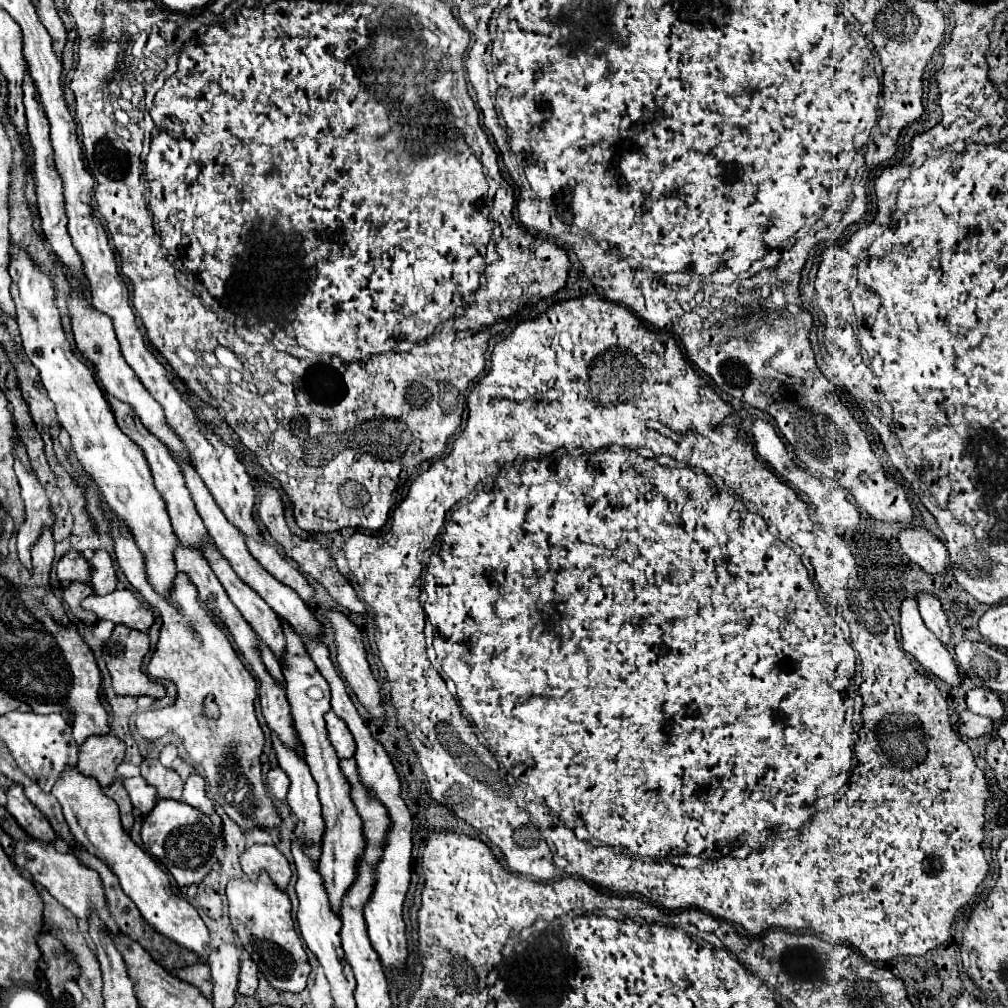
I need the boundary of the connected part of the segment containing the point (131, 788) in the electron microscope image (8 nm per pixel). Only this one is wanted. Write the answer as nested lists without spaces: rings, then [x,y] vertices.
[[[136,776],[136,778],[126,778],[124,780],[124,786],[132,798],[132,804],[136,810],[140,810],[140,814],[148,814],[156,802],[158,802],[158,794],[156,794],[156,788],[150,786],[148,782],[144,782],[142,776]]]

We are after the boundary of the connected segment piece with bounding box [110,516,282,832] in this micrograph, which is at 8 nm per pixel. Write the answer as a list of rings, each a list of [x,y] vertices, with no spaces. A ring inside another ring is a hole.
[[[110,516],[110,520],[120,568],[124,570],[128,582],[146,598],[154,610],[160,612],[164,620],[156,652],[148,664],[148,674],[156,680],[170,680],[178,688],[176,704],[170,708],[146,710],[138,714],[138,732],[148,740],[156,740],[168,732],[174,732],[184,742],[190,758],[204,768],[210,798],[224,808],[224,812],[242,828],[242,832],[254,828],[278,828],[282,818],[274,800],[268,796],[260,774],[264,734],[254,712],[254,676],[246,670],[218,622],[208,614],[206,608],[200,606],[198,592],[194,590],[194,584],[188,582],[186,574],[180,572],[174,580],[174,600],[180,604],[180,610],[176,610],[148,584],[144,574],[144,558],[138,546],[134,546],[134,538],[126,534],[118,518]],[[208,694],[212,694],[220,706],[218,720],[206,720],[202,716],[202,700]]]

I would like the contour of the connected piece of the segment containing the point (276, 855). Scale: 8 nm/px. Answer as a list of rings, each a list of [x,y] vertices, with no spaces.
[[[254,844],[254,846],[246,848],[240,856],[240,864],[242,864],[242,870],[248,876],[248,880],[256,882],[260,872],[268,872],[268,876],[274,880],[274,884],[280,890],[286,890],[290,876],[292,876],[288,860],[272,844]]]

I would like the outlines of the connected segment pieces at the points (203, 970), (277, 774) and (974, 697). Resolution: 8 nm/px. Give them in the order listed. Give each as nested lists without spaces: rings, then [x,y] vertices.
[[[192,964],[192,966],[186,966],[182,970],[176,972],[176,976],[196,988],[200,988],[200,992],[206,996],[206,998],[212,998],[212,978],[210,978],[210,968],[208,964]]]
[[[270,768],[268,778],[266,778],[266,786],[274,798],[284,800],[288,794],[288,788],[290,788],[290,780],[282,768]]]
[[[986,688],[968,690],[968,694],[966,694],[966,704],[968,704],[968,708],[974,710],[976,714],[988,716],[988,718],[992,718],[994,722],[1002,720],[1002,716],[1004,716],[1004,704],[1002,704],[1002,700],[998,698],[996,692],[986,690]]]

